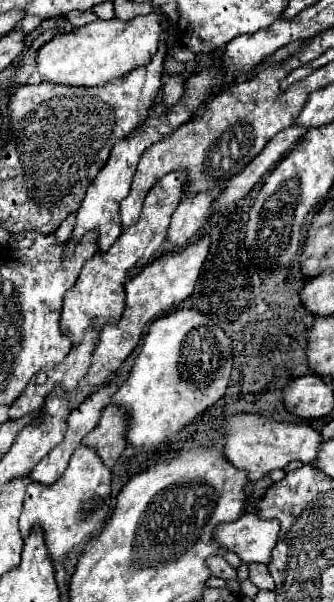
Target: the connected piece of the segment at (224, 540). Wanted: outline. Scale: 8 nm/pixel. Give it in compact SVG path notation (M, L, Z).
M242 514L236 522L222 522L216 528L214 540L218 540L220 548L224 550L232 550L236 552L244 562L270 562L270 552L276 546L278 540L278 532L280 532L280 522L278 520L264 520L258 514Z

